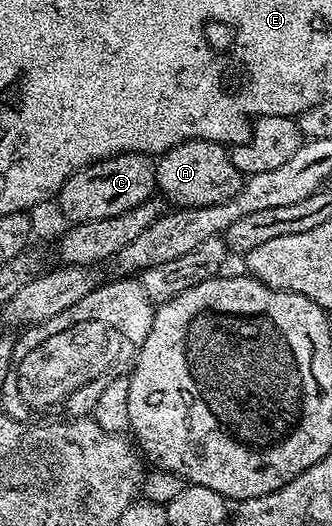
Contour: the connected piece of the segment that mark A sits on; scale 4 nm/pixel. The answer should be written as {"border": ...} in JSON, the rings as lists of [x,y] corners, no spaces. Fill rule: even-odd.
{"border":[[[185,141],[169,149],[157,158],[154,179],[159,194],[170,205],[183,209],[195,209],[201,205],[224,203],[240,191],[244,174],[232,163],[230,149],[219,141]]]}

